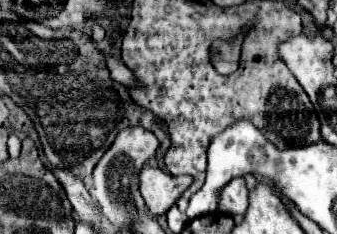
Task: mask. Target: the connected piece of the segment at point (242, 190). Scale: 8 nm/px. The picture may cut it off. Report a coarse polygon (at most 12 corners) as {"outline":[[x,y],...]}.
{"outline":[[233,179],[219,193],[219,211],[245,215],[249,191]]}

